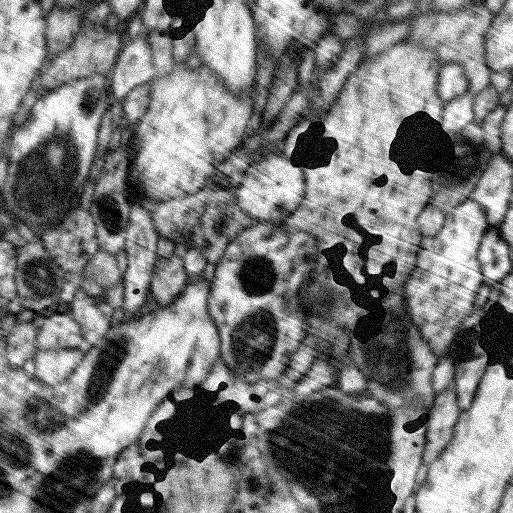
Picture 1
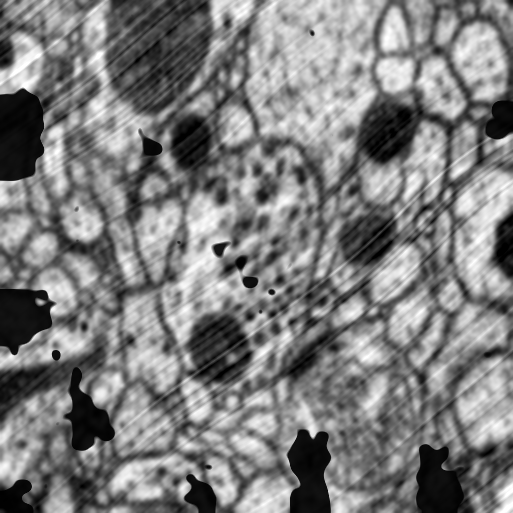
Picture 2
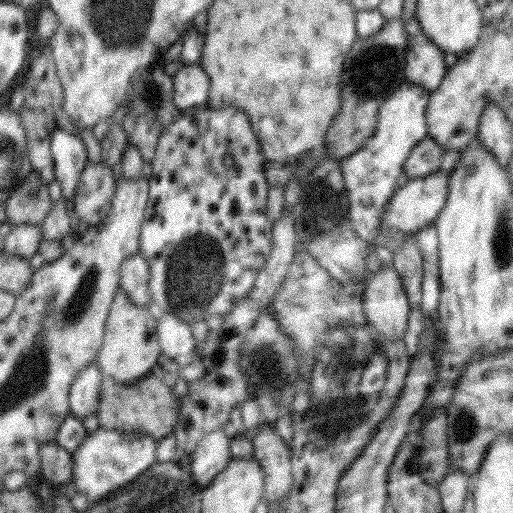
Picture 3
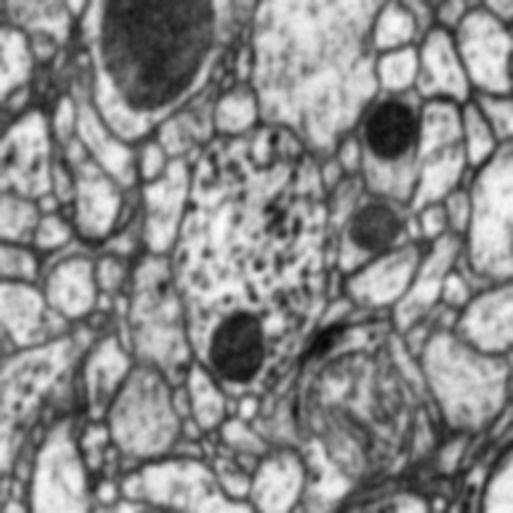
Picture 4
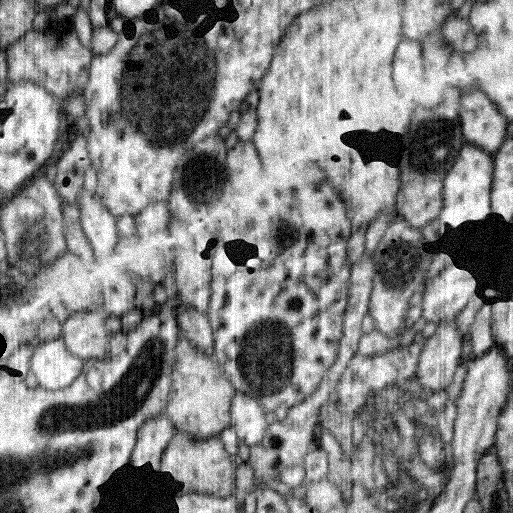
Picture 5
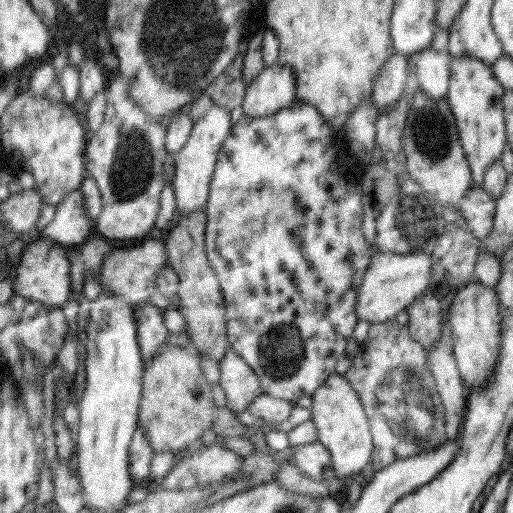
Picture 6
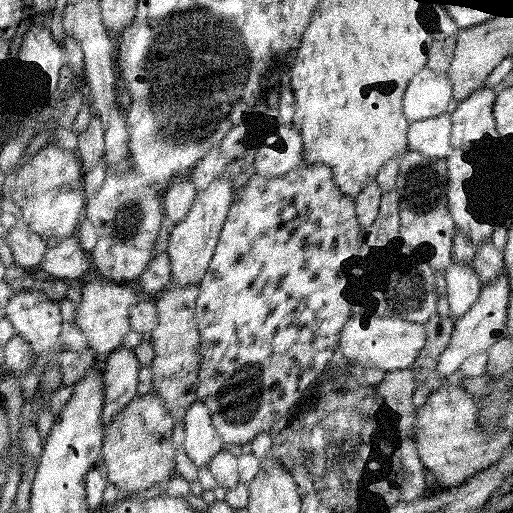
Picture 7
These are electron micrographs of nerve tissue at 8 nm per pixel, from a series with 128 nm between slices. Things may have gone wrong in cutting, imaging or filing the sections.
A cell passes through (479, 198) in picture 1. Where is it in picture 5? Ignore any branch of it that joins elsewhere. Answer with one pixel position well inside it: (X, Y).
(484, 124)

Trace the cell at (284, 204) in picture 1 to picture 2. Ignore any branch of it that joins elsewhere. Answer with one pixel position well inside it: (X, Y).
(237, 124)

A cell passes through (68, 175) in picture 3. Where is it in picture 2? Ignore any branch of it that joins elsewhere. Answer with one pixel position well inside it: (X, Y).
(55, 148)

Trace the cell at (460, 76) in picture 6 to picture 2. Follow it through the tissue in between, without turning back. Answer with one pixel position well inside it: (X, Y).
(427, 166)

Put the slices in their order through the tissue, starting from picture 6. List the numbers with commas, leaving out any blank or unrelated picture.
6, 7, 4, 2, 5, 3, 1

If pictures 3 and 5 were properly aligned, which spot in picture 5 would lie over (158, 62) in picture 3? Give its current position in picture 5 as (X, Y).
(209, 148)

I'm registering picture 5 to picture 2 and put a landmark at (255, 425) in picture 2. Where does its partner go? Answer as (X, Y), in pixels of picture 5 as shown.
(304, 450)

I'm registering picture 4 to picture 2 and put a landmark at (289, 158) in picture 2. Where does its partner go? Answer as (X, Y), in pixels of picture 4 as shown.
(283, 148)

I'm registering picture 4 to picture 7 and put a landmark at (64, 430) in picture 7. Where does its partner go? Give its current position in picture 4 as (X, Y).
(61, 391)

